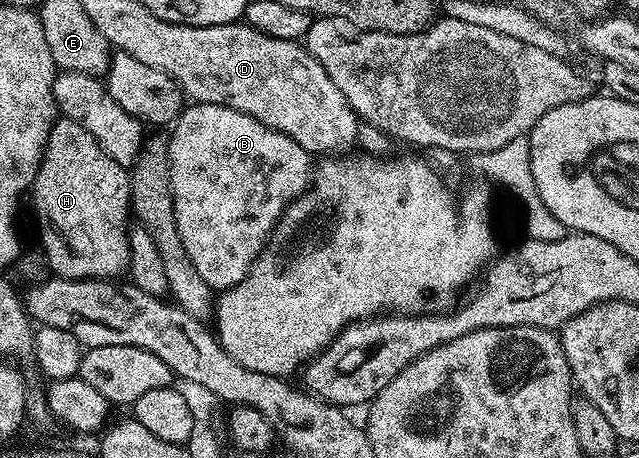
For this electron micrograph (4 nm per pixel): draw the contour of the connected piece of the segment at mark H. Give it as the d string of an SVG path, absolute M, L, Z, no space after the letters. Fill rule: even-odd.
M62 115L53 122L32 193L41 224L40 244L56 276L80 281L117 279L128 270L129 169L105 154L79 123Z

